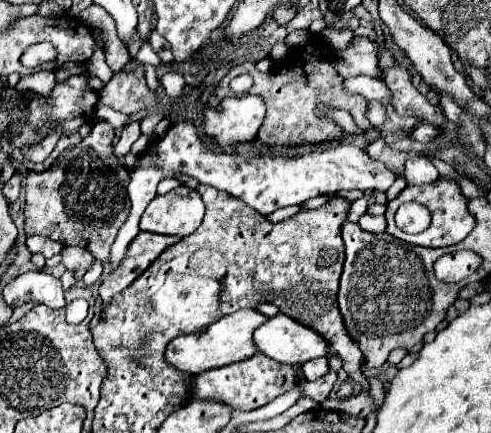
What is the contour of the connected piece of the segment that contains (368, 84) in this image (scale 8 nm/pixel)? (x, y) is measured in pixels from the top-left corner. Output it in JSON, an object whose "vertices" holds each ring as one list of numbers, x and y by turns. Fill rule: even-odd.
{"vertices":[[368,77,344,79,344,89,362,95,368,101,380,101,384,105,392,105,392,91,386,87,382,79,368,79]]}

